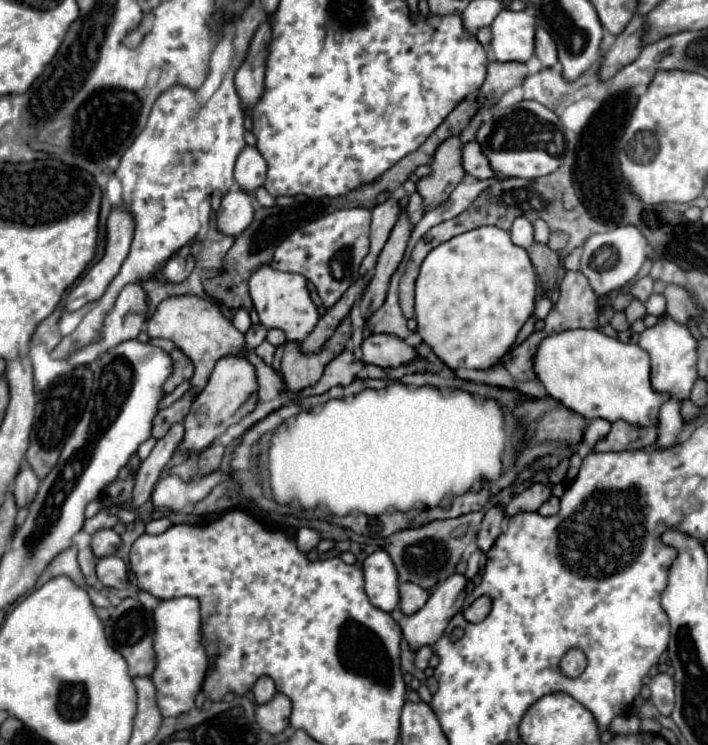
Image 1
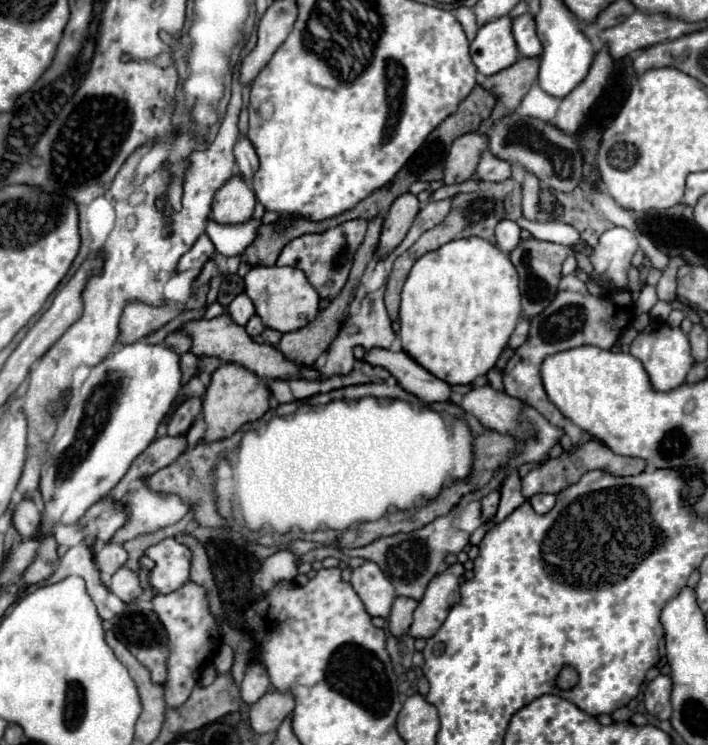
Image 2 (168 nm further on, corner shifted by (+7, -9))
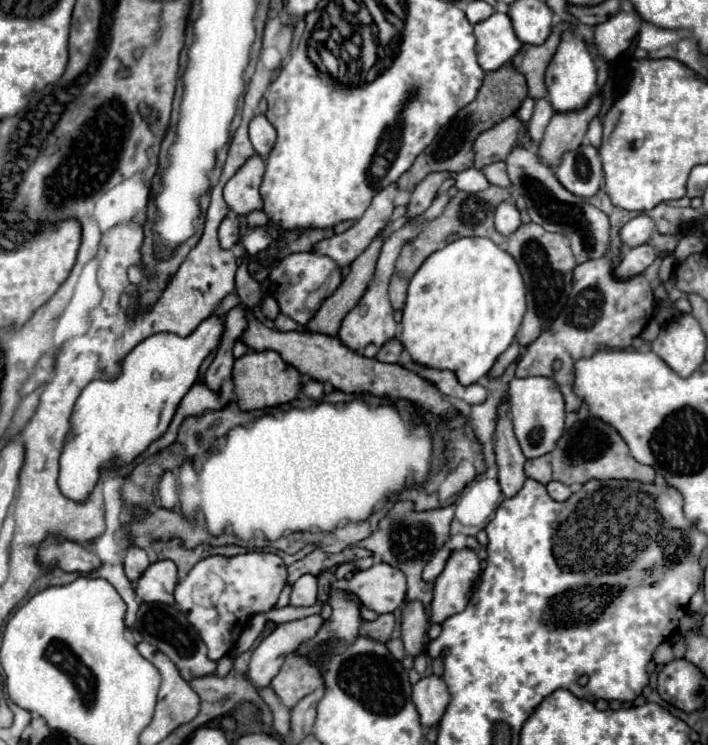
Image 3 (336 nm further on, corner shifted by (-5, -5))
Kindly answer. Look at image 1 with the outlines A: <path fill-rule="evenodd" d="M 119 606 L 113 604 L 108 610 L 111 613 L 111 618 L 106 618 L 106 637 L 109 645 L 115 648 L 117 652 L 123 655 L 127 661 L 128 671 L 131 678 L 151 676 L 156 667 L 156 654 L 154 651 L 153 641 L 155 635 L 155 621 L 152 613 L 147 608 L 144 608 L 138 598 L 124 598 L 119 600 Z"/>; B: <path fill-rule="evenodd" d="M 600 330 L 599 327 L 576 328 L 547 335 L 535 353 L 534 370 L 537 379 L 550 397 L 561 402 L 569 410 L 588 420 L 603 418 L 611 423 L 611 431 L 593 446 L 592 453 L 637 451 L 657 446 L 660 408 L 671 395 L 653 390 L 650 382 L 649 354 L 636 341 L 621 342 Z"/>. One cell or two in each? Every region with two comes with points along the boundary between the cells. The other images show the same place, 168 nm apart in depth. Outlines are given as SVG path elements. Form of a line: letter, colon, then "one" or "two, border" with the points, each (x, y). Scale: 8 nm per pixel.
A: one
B: two, border (611, 423), (622, 420), (635, 426), (655, 425), (657, 427)

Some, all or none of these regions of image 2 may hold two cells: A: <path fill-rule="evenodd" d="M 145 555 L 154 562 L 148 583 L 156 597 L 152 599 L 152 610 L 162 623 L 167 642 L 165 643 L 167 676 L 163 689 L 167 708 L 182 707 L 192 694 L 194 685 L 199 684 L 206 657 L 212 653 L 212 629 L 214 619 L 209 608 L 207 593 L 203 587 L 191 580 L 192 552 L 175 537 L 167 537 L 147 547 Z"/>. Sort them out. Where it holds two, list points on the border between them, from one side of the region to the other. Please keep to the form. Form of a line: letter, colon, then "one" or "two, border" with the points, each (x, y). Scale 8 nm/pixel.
A: two, border (191, 580), (171, 592), (156, 595)

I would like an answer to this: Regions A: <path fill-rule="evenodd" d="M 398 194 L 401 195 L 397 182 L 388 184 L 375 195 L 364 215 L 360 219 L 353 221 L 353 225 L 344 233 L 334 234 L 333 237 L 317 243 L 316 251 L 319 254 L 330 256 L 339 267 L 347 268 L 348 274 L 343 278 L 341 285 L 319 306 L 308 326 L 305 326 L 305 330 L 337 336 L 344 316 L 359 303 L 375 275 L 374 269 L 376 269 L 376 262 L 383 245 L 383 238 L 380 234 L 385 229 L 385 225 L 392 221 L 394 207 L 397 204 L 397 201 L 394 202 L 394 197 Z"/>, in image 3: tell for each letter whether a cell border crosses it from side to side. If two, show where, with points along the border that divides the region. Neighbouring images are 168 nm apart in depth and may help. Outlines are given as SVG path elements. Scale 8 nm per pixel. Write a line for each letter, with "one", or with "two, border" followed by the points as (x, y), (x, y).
A: two, border (379, 235), (369, 243), (348, 268)

